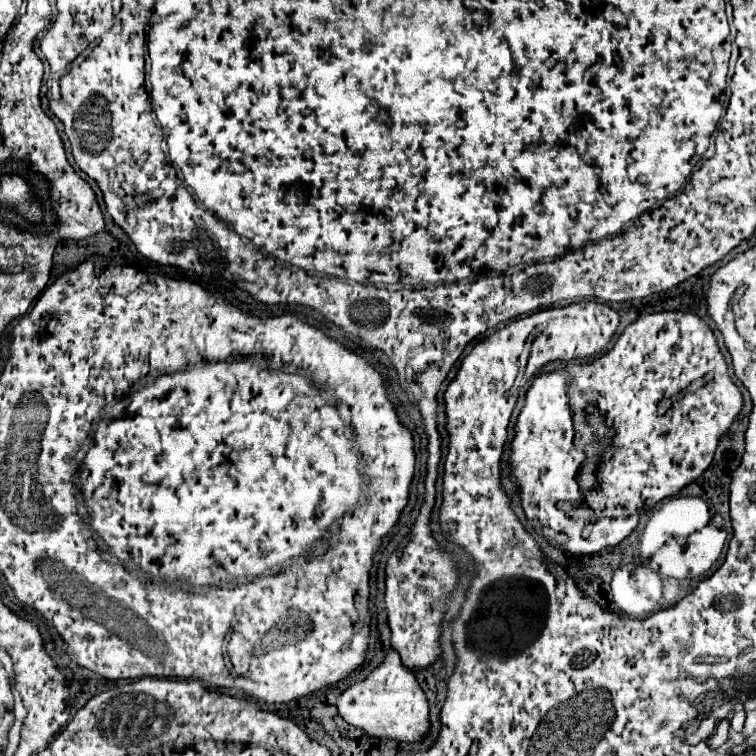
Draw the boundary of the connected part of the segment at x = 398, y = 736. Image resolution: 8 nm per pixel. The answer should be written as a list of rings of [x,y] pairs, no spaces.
[[[394,650],[388,652],[386,660],[378,668],[374,668],[374,672],[366,680],[342,692],[342,696],[338,698],[338,712],[348,724],[364,730],[374,738],[412,744],[424,740],[430,732],[430,710],[426,694],[418,686],[412,672],[402,666],[402,660]]]

